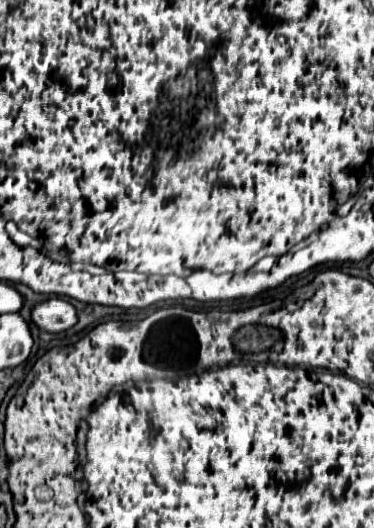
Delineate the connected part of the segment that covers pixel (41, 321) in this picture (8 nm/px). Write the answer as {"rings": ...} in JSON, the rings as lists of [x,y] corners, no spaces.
{"rings":[[[62,298],[38,302],[32,308],[32,322],[46,332],[64,332],[76,324],[76,308]]]}

